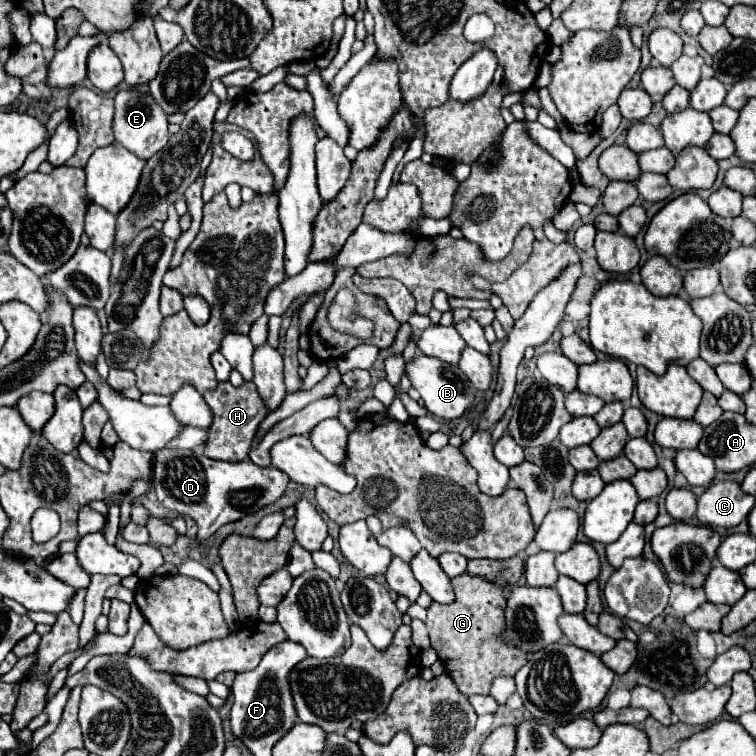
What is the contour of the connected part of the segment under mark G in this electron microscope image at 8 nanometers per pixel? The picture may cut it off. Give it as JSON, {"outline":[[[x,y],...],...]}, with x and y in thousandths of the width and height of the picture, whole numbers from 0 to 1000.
{"outline":[[[611,758],[606,763],[598,766],[598,776],[603,784],[601,798],[595,800],[585,800],[585,798],[574,798],[563,806],[566,816],[563,816],[563,829],[569,837],[569,848],[571,856],[579,864],[579,872],[587,877],[590,890],[601,898],[603,909],[616,919],[646,919],[648,909],[651,909],[651,898],[653,896],[680,896],[683,888],[696,880],[698,866],[696,861],[685,861],[685,856],[680,856],[680,851],[667,848],[664,840],[669,835],[669,824],[667,824],[667,806],[669,806],[669,792],[667,792],[667,776],[659,776],[656,771],[648,771],[632,761],[622,761],[622,758]]]}

